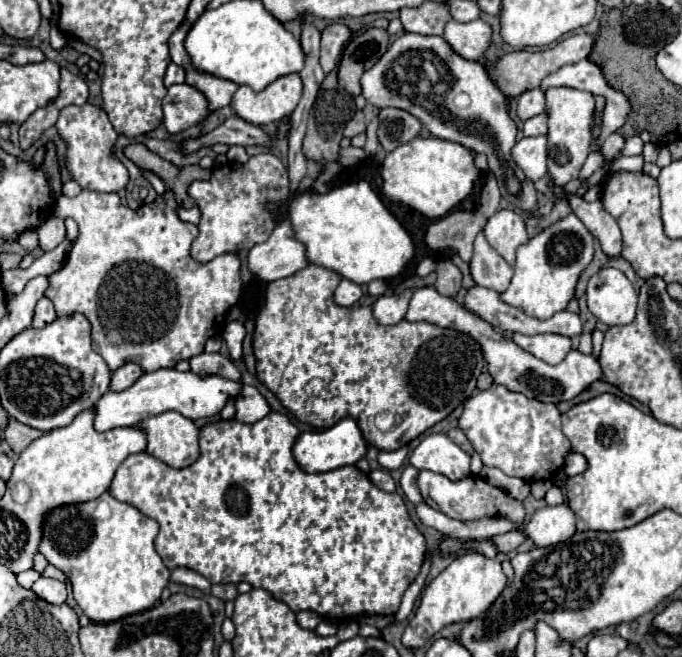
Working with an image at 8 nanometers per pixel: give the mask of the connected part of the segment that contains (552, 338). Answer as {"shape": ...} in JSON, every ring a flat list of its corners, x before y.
{"shape":[[514,333,512,341,516,345,520,345,524,351,532,353,534,357,538,357,550,365,558,365,568,355,568,351,572,349,568,337,554,335,554,333,544,333,544,335,534,335,534,337]]}

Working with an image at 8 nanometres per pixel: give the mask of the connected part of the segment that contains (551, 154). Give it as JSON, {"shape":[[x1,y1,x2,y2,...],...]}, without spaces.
{"shape":[[552,87,546,91,546,115,548,115,548,173,556,185,566,185,578,179,578,173,590,155,594,139,594,95,570,87]]}

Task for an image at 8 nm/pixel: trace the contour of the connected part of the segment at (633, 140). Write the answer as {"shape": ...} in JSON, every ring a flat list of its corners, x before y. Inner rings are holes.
{"shape":[[638,135,630,137,622,149,622,155,640,155,643,151,644,142]]}

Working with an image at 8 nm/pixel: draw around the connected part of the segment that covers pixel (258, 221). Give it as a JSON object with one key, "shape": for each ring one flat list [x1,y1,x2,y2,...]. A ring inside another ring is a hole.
{"shape":[[260,153,246,163,226,163,212,171,208,181,194,181,188,187,202,217,198,237,192,241,190,257,198,263,208,263,224,253,248,251,252,245,266,241,276,227,276,211,290,195,288,171,272,153]]}

